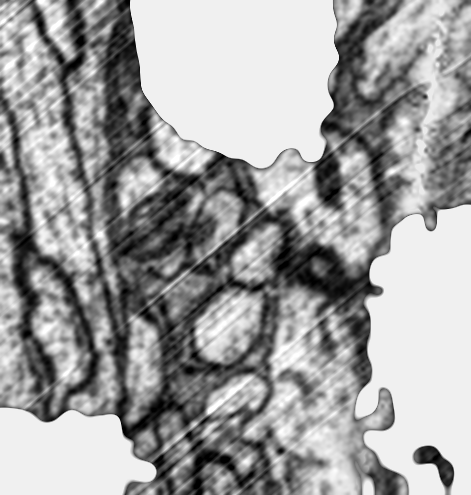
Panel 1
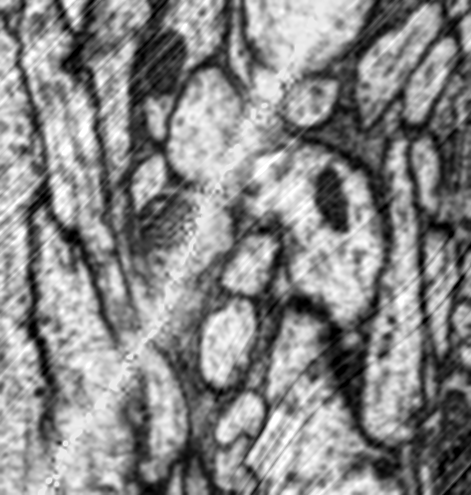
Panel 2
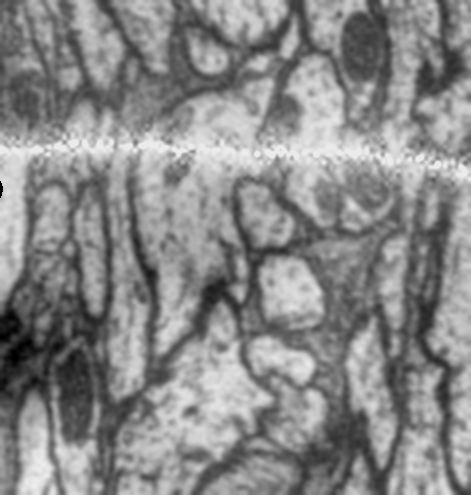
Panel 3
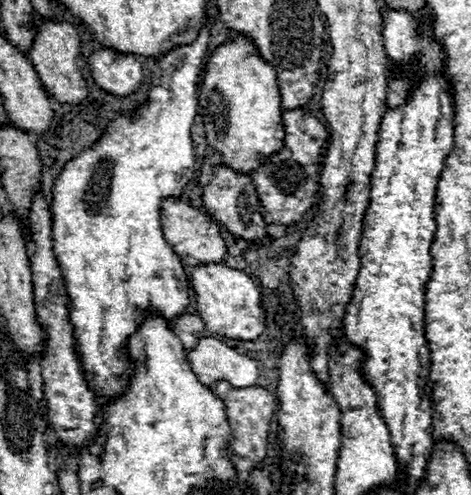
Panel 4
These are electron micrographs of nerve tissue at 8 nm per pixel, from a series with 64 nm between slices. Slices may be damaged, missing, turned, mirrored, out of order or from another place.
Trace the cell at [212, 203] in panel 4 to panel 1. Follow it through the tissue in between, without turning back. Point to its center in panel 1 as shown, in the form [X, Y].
[218, 223]

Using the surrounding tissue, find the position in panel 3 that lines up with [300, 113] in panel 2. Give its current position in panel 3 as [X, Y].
[216, 56]

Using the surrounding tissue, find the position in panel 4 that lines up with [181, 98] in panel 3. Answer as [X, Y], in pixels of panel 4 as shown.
[100, 113]

